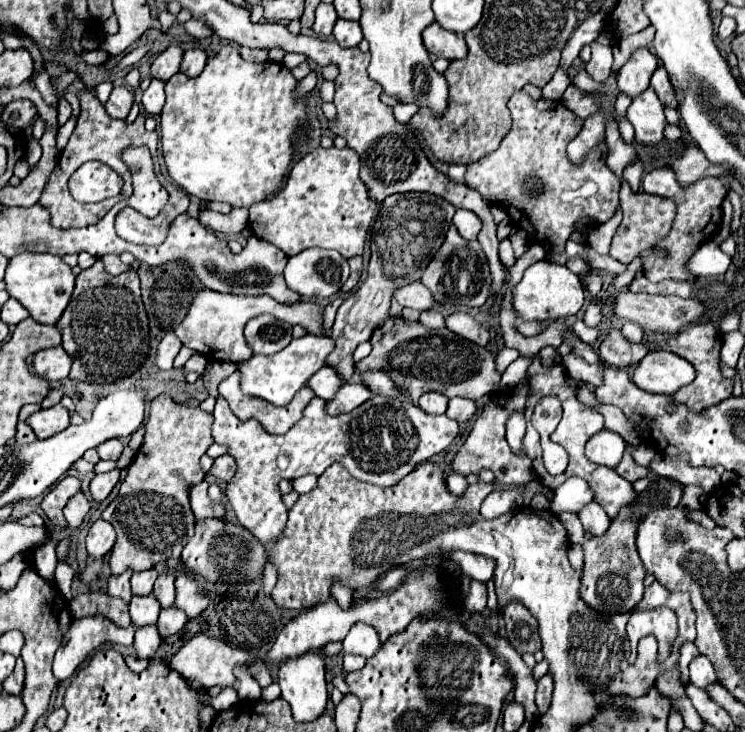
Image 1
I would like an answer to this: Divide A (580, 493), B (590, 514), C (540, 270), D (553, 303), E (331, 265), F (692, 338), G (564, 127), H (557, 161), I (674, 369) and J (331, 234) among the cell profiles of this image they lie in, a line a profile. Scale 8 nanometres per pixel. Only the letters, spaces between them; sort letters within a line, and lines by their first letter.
A
B
C D
E
F
G H
I
J

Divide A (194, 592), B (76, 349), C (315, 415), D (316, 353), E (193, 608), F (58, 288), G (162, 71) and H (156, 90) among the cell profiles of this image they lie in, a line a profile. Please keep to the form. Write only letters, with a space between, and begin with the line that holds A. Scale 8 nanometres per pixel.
A E
B
C
D
F
G
H

